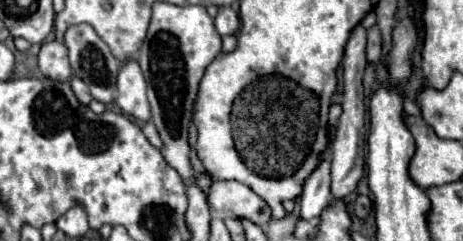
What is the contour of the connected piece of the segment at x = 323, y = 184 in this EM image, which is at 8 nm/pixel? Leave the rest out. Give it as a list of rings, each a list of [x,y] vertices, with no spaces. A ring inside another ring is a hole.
[[[327,150],[323,154],[321,164],[317,166],[317,170],[305,182],[305,188],[303,188],[303,194],[301,194],[301,212],[299,212],[299,218],[303,218],[303,220],[317,218],[321,214],[321,210],[327,204],[333,202],[329,156],[331,156],[331,150]]]

